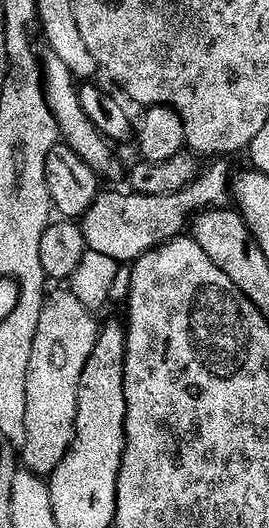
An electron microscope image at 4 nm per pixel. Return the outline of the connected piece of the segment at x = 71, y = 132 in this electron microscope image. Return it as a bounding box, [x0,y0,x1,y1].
[41,53,119,179]

